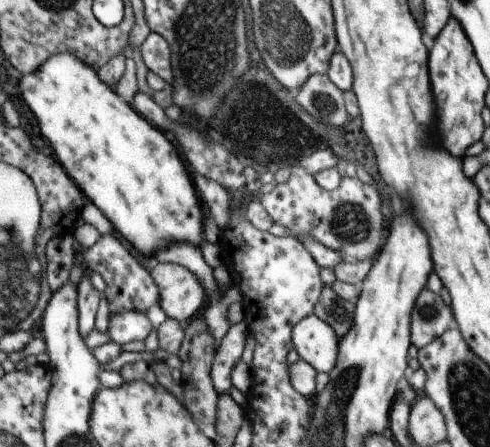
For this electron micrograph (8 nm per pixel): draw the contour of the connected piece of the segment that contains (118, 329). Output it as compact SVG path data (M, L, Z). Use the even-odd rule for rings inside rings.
M127 311L110 314L107 333L120 346L131 341L144 340L151 333L151 322L146 312Z

